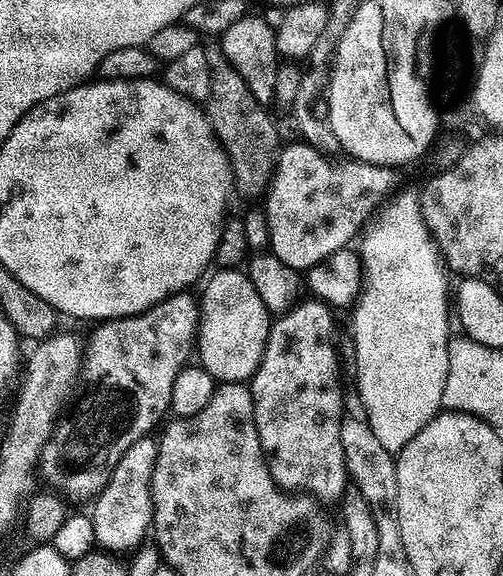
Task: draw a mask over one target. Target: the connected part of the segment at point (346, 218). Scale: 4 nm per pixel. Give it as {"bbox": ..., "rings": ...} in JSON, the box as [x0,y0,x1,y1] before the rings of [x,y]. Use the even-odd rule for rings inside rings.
{"bbox":[265,142,400,273],"rings":[[[294,142],[288,147],[286,144],[280,150],[275,164],[275,174],[271,177],[271,185],[267,188],[265,196],[265,214],[269,221],[270,254],[285,261],[285,265],[289,265],[294,271],[303,273],[325,257],[337,253],[337,249],[348,246],[352,242],[350,239],[355,234],[356,238],[364,230],[365,224],[388,198],[386,195],[398,189],[400,172],[393,167],[378,167],[372,163],[358,161],[333,163],[337,161],[332,161],[307,142]]]}

